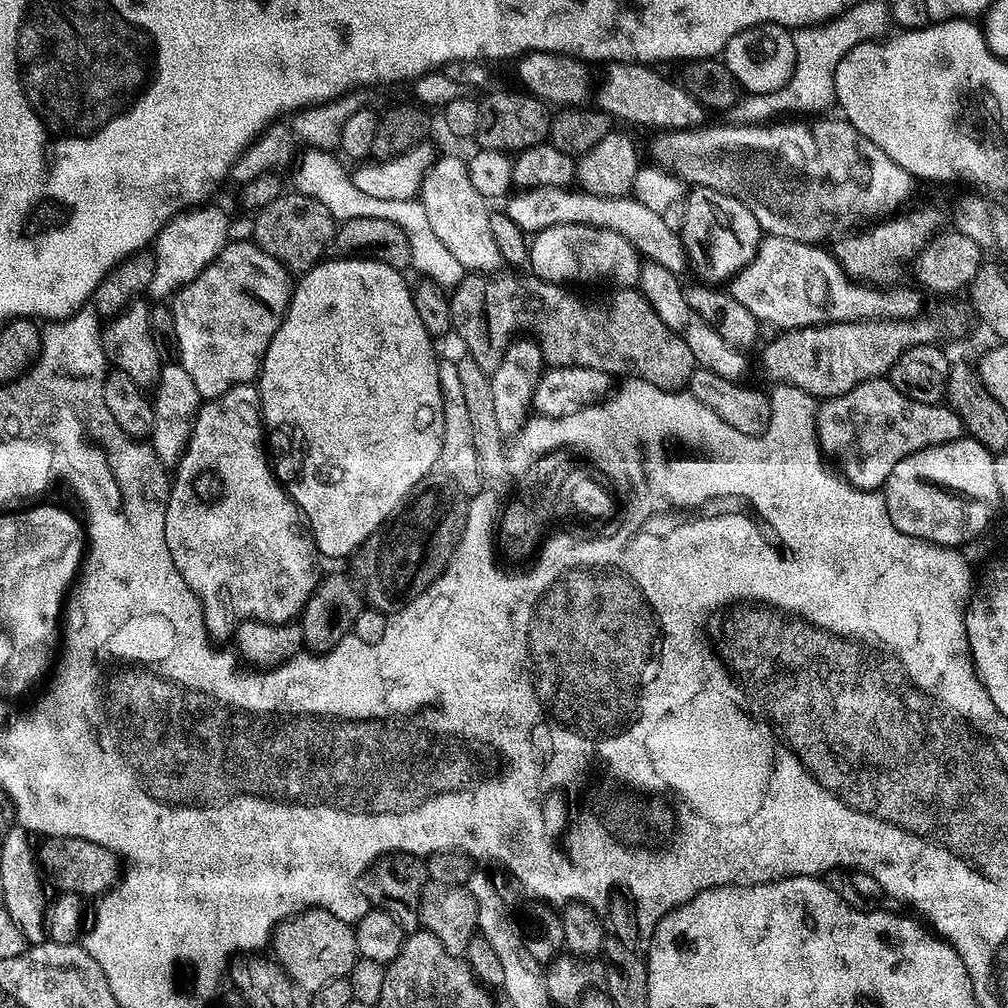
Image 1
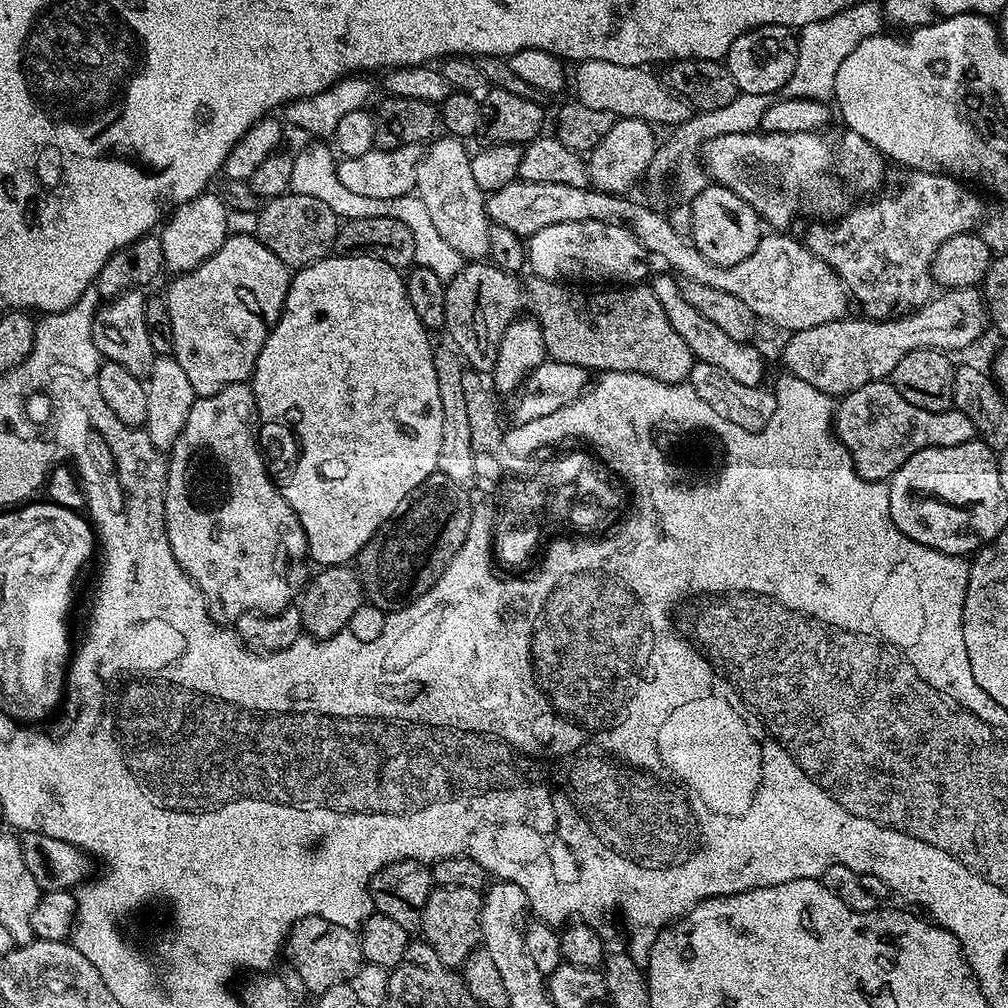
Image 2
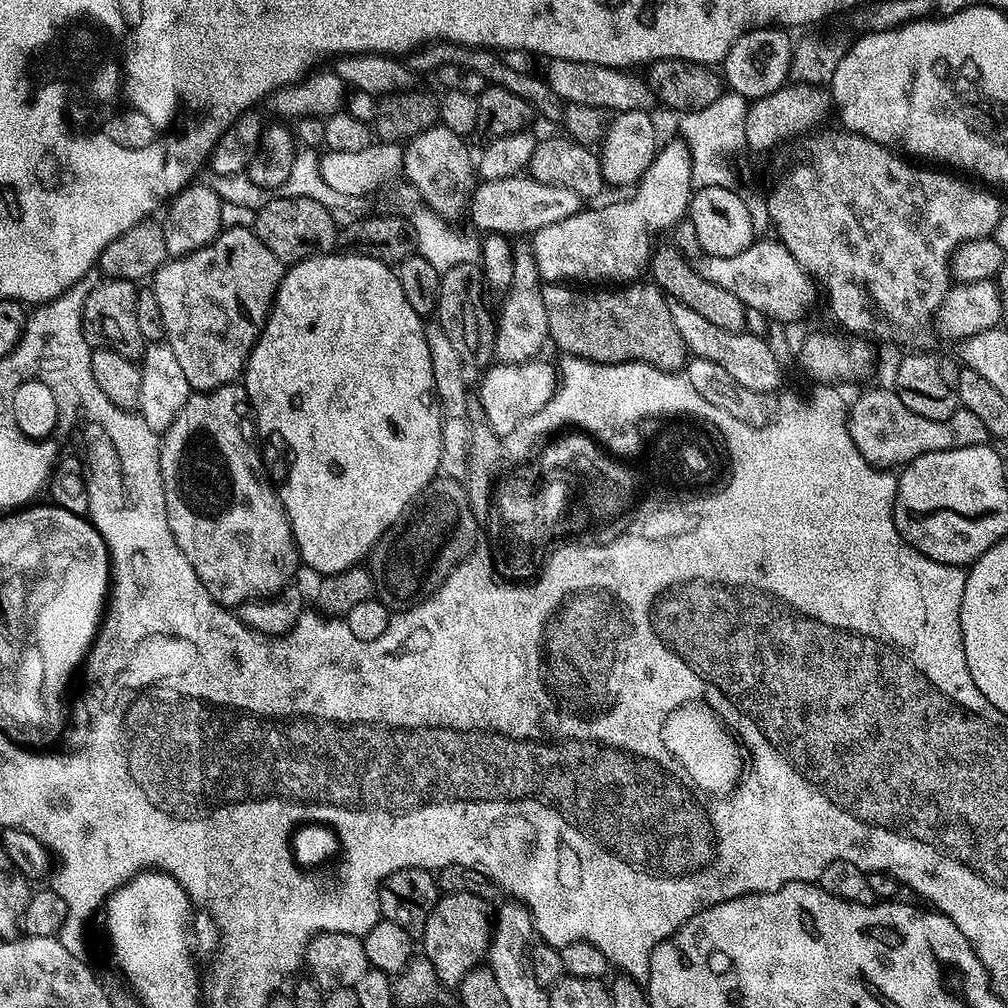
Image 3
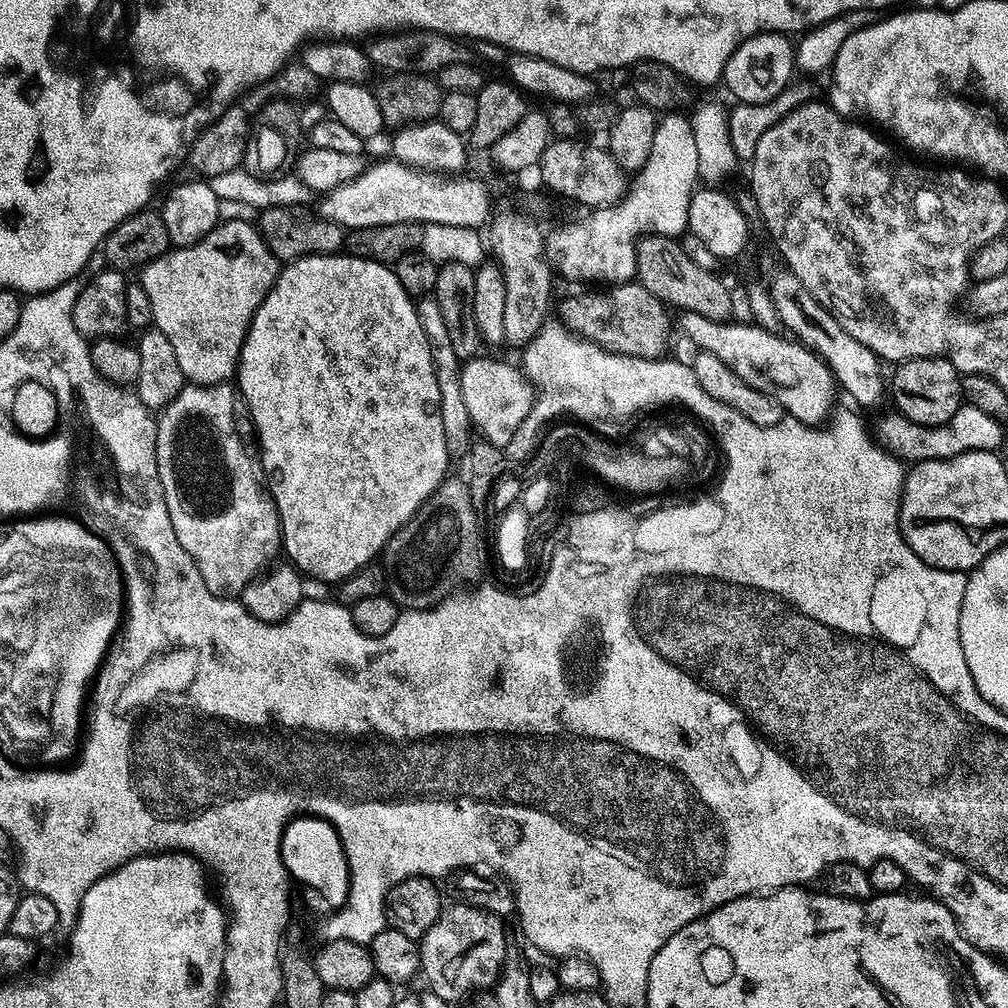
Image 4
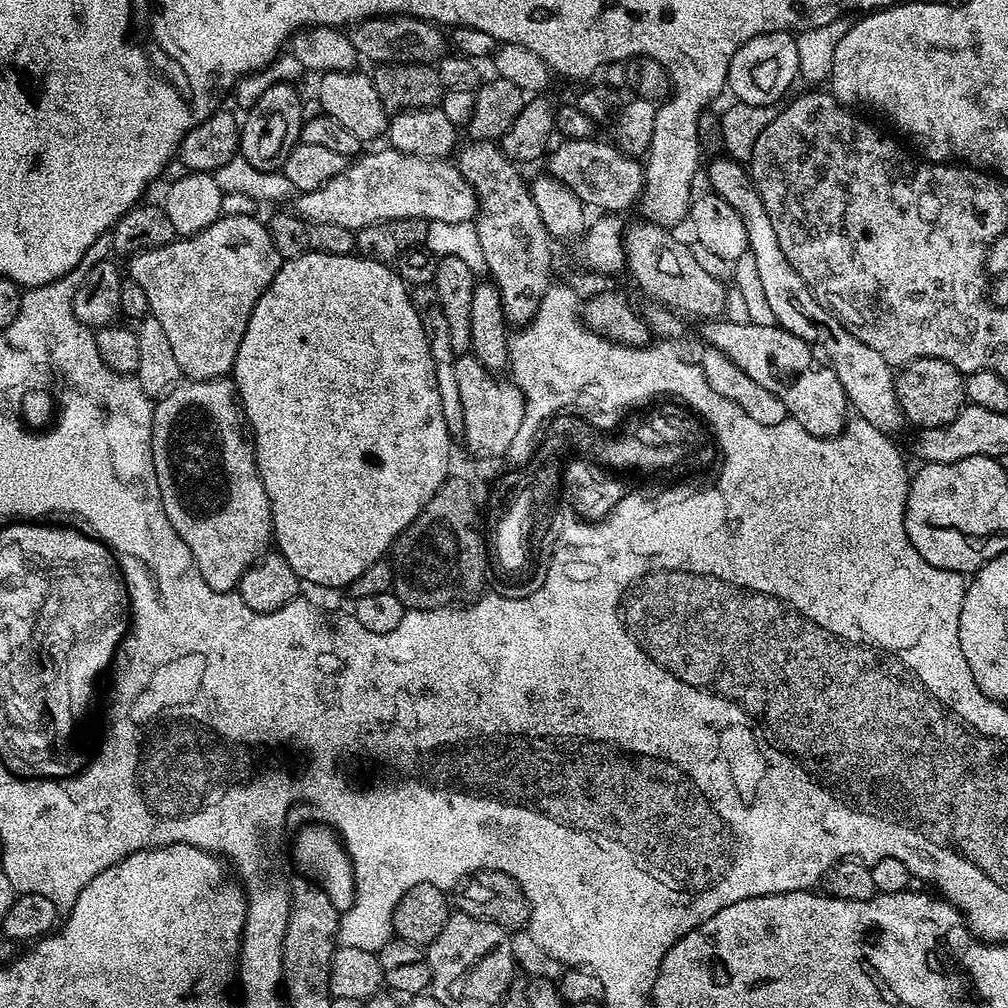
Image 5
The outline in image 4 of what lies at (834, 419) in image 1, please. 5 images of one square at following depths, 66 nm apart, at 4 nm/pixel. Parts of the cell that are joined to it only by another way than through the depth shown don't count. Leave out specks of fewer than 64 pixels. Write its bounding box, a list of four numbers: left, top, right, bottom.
[875,402,1006,462]

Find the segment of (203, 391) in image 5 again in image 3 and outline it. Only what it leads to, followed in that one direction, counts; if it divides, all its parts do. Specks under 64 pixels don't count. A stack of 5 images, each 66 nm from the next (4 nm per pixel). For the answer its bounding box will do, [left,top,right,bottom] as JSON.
[160,383,298,606]

